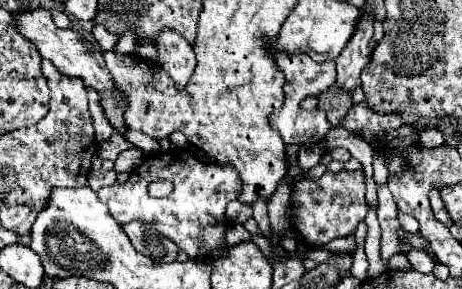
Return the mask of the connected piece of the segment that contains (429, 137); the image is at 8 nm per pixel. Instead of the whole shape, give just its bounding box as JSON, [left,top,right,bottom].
[419,128,444,148]

